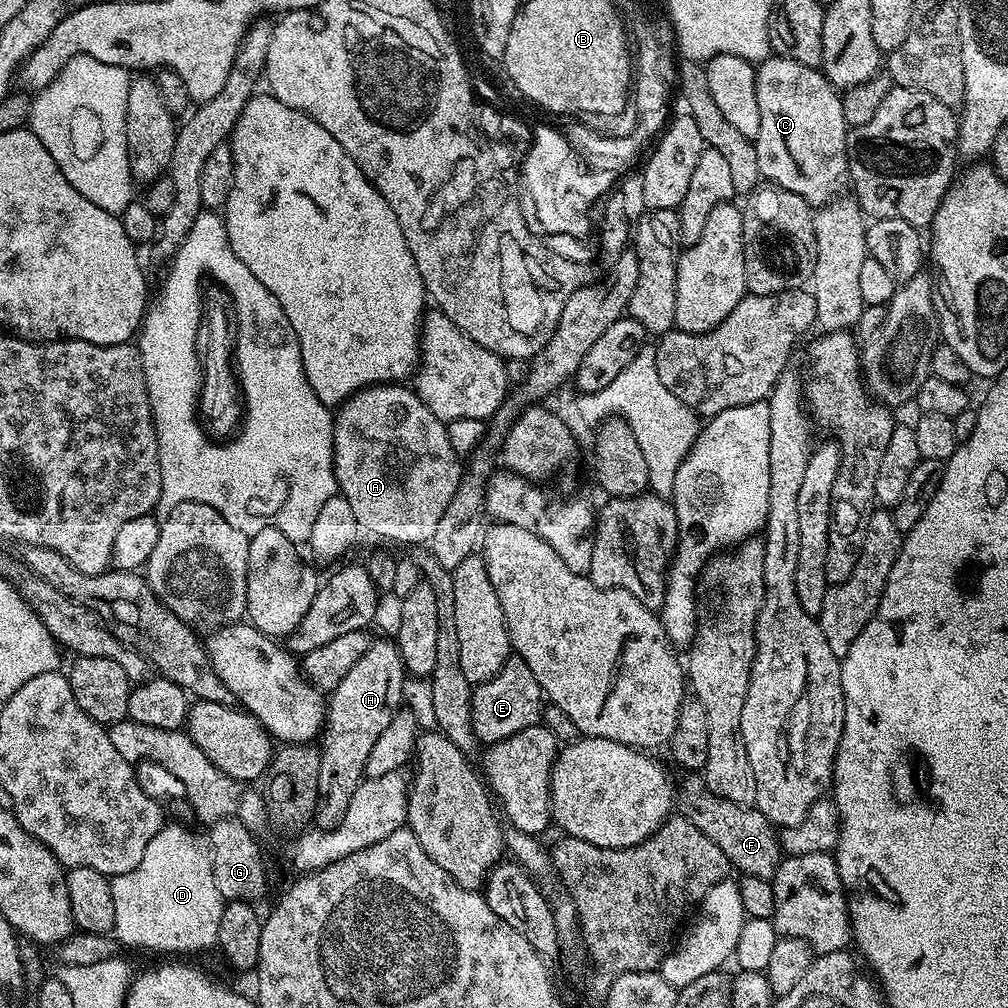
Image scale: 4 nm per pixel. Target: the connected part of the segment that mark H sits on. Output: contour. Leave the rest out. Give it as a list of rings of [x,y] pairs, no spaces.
[[[373,639],[370,650],[342,678],[342,682],[330,693],[326,704],[326,723],[322,729],[318,790],[320,801],[316,803],[315,823],[321,829],[333,829],[346,814],[347,804],[362,780],[364,767],[374,742],[378,742],[382,730],[390,724],[390,718],[401,707],[403,682],[406,677],[400,651],[391,639]]]

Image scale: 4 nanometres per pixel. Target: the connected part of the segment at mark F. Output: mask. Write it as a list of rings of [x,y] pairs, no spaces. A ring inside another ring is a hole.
[[[688,774],[684,781],[679,781],[678,795],[674,804],[679,815],[685,816],[722,854],[726,854],[729,865],[736,868],[738,873],[745,876],[753,875],[756,878],[771,880],[776,873],[776,868],[782,859],[782,849],[780,847],[780,837],[777,829],[766,819],[755,806],[735,804],[721,796],[715,796],[708,784],[704,781],[703,775]]]

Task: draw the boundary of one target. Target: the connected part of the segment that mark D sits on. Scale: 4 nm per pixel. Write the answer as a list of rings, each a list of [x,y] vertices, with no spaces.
[[[165,823],[160,832],[150,838],[142,862],[126,874],[111,877],[111,881],[114,894],[112,932],[123,947],[125,944],[128,948],[153,948],[156,952],[198,952],[216,944],[218,922],[222,922],[226,901],[218,894],[218,885],[214,882],[212,853],[207,843],[201,837],[199,840],[190,829]]]

